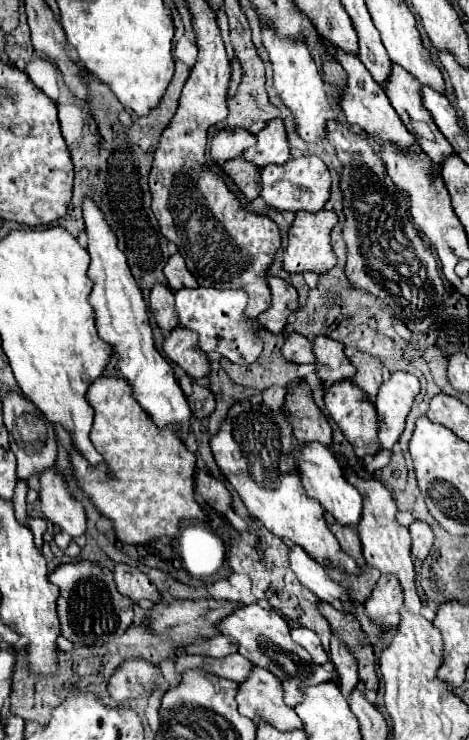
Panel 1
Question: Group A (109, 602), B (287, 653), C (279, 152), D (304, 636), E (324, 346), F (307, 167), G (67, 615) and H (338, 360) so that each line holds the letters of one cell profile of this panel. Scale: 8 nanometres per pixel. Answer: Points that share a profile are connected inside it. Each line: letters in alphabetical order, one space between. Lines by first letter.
A G
B
C
D
E H
F

